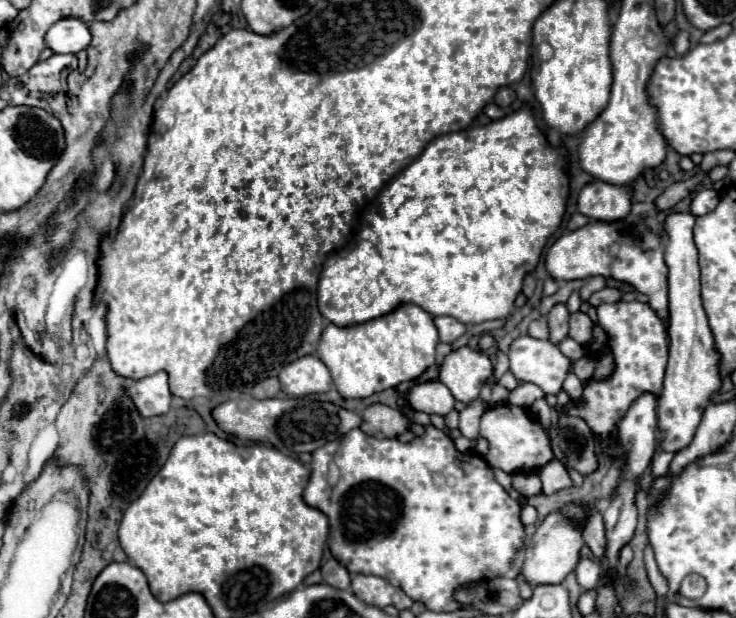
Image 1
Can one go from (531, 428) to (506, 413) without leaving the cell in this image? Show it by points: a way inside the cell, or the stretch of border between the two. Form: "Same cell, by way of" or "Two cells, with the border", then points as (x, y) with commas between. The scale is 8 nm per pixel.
Same cell, by way of (518, 421)

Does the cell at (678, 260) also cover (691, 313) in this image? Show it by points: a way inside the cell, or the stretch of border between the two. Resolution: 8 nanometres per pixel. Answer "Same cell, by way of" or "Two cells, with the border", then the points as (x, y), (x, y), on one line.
Same cell, by way of (676, 289)

